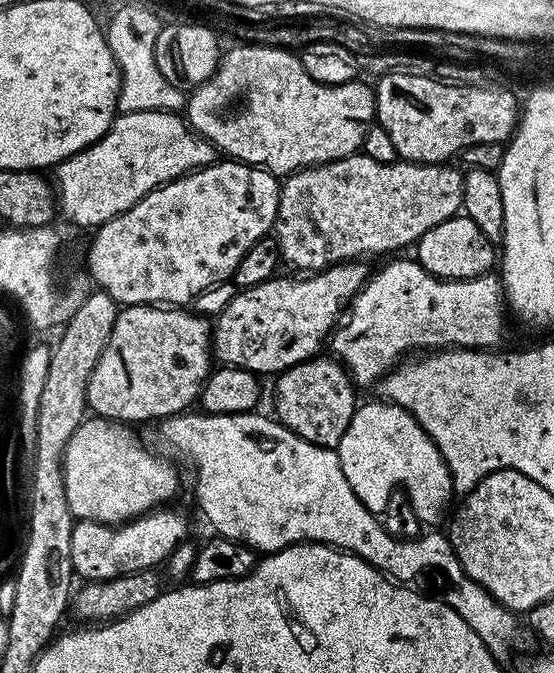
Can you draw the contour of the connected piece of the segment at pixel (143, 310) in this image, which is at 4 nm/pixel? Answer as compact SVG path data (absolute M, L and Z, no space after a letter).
M129 304L117 311L110 342L106 342L106 350L102 350L102 358L98 366L94 366L88 383L88 406L97 417L113 422L156 422L165 416L183 413L197 403L200 387L214 367L213 325L188 311L192 310L150 304Z

